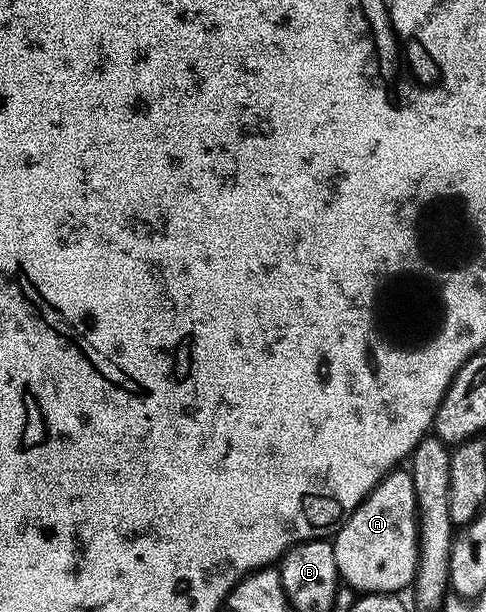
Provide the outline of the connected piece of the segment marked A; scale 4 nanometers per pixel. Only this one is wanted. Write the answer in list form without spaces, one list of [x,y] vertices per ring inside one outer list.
[[[394,469],[377,482],[369,495],[336,528],[331,542],[335,549],[337,574],[357,593],[401,593],[412,584],[417,575],[417,548],[419,532],[417,529],[417,498],[415,481],[407,469]]]

